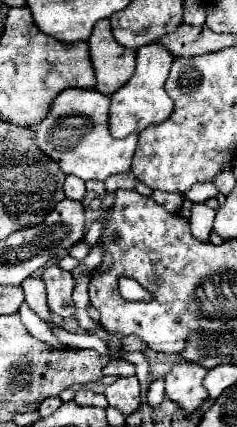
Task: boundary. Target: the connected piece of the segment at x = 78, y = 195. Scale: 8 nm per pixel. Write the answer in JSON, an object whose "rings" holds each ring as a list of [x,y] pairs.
{"rings":[[[69,175],[69,177],[65,179],[63,191],[65,191],[65,197],[67,197],[67,199],[77,199],[77,201],[81,201],[81,199],[85,197],[85,181]]]}

